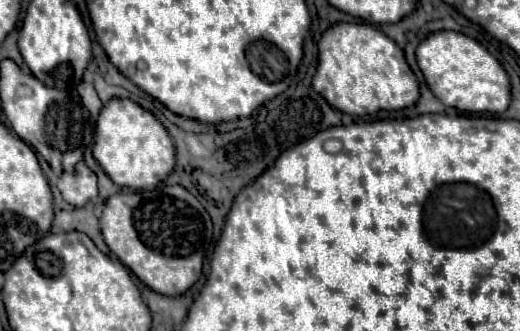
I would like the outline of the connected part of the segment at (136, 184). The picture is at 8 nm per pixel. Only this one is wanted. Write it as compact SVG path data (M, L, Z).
M113 98L103 106L97 120L93 156L115 184L133 190L151 190L165 180L175 166L175 146L165 126L129 98Z

